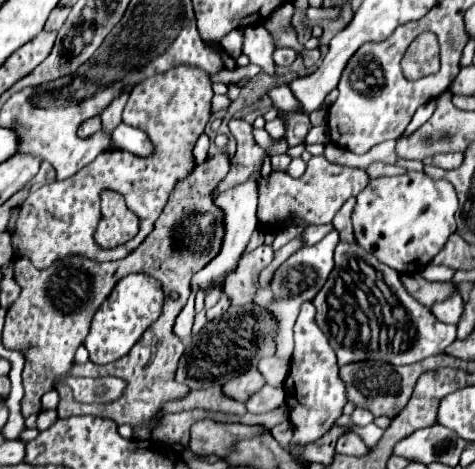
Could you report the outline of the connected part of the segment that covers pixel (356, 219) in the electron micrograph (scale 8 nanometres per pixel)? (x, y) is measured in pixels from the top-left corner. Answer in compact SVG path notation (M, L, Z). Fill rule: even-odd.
M406 172L402 176L384 176L370 180L370 184L358 194L356 208L352 212L352 224L354 224L354 236L358 244L374 254L380 262L388 264L396 272L408 274L408 272L422 272L424 266L440 252L440 248L446 244L448 236L456 230L456 210L458 200L452 184L448 180L432 180L424 172Z

